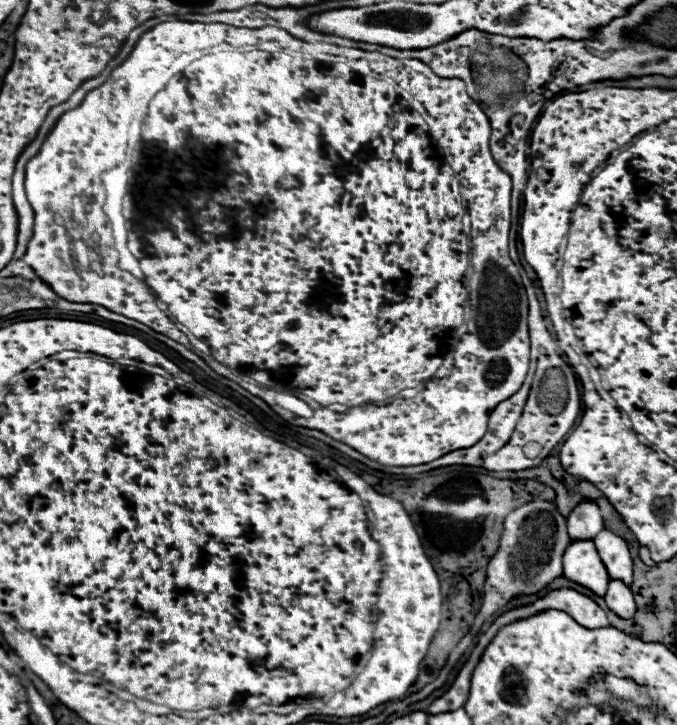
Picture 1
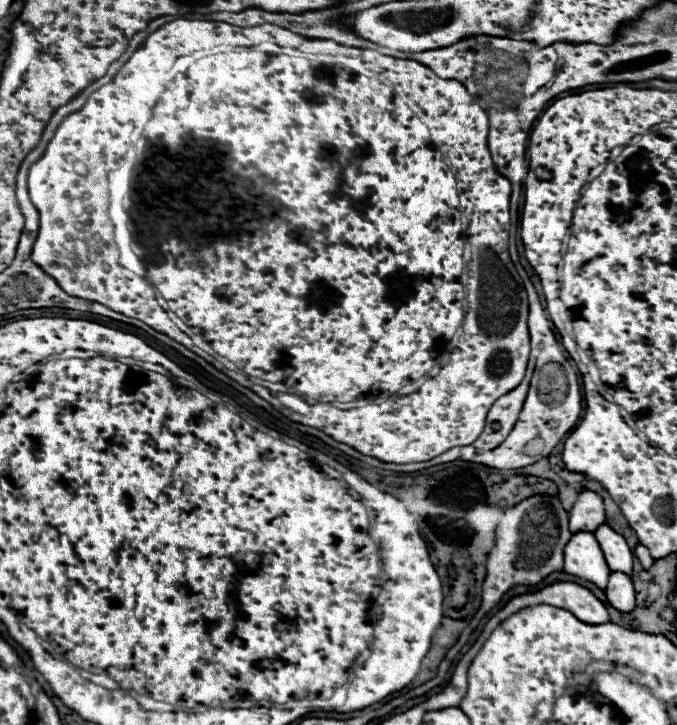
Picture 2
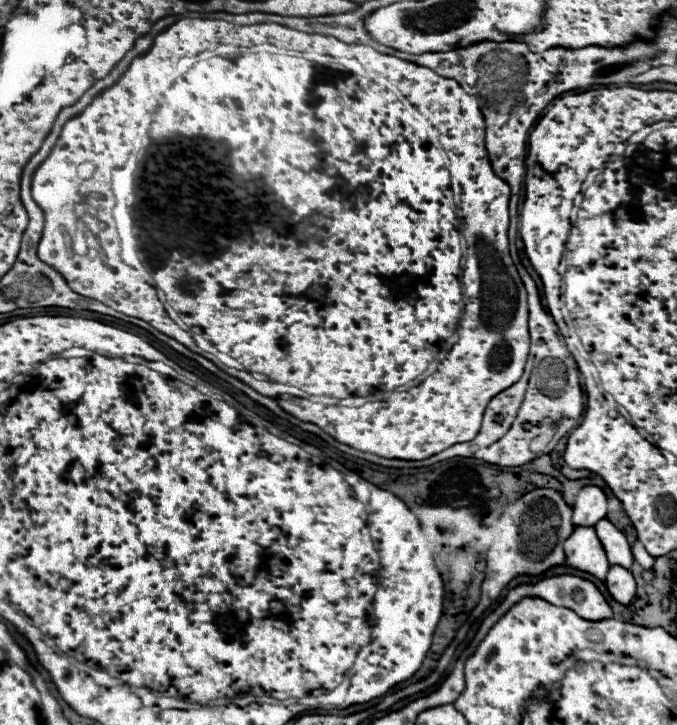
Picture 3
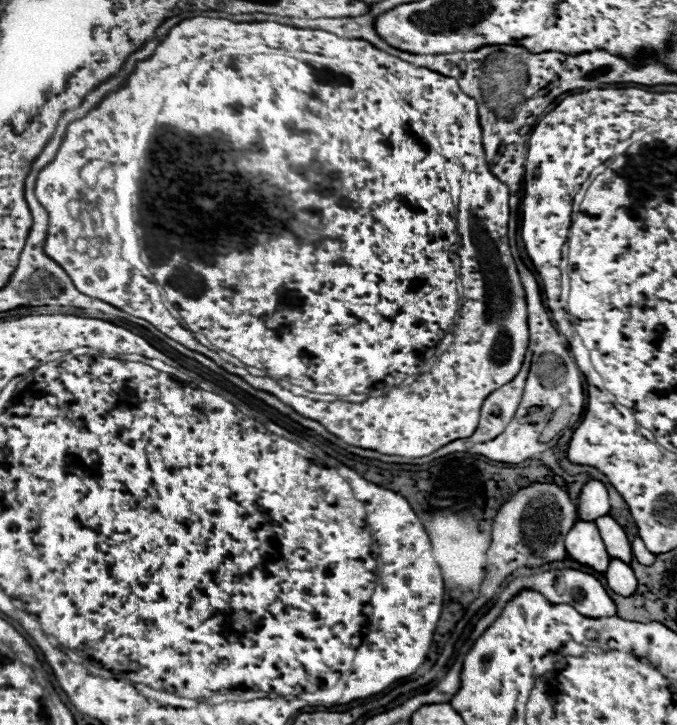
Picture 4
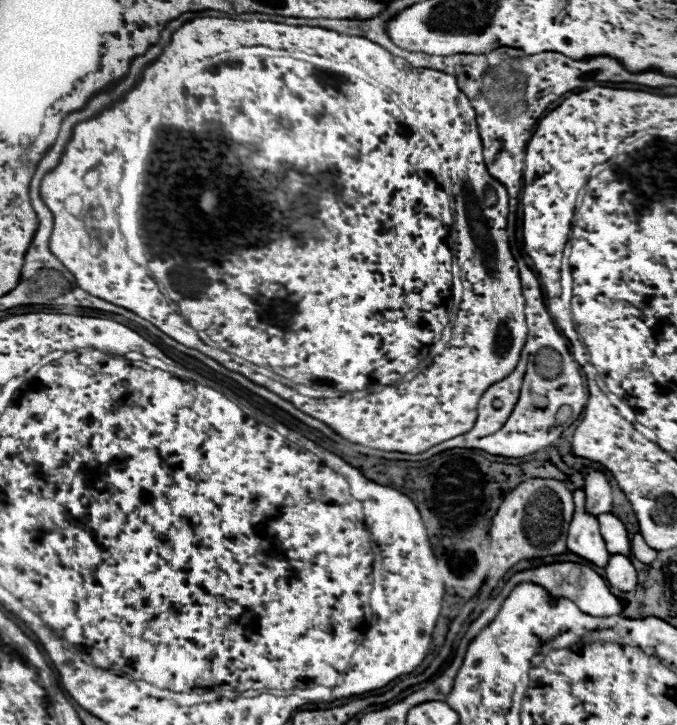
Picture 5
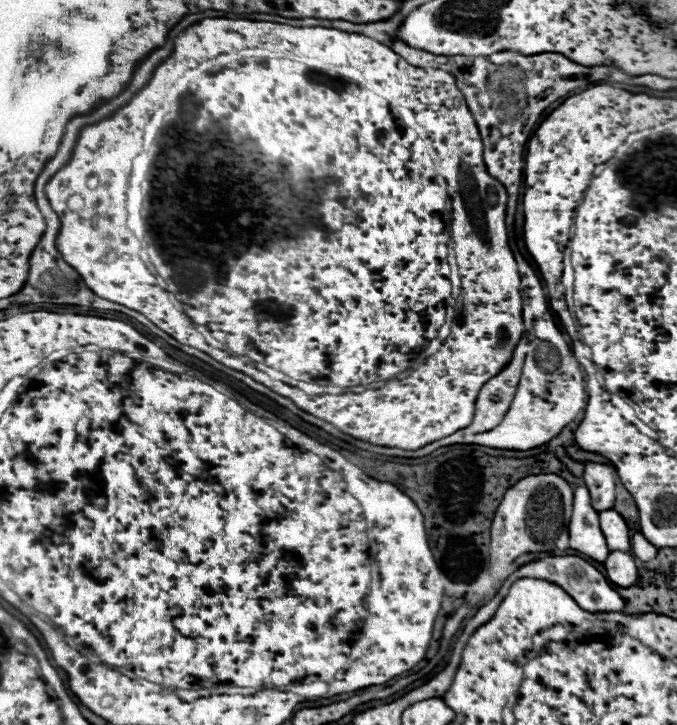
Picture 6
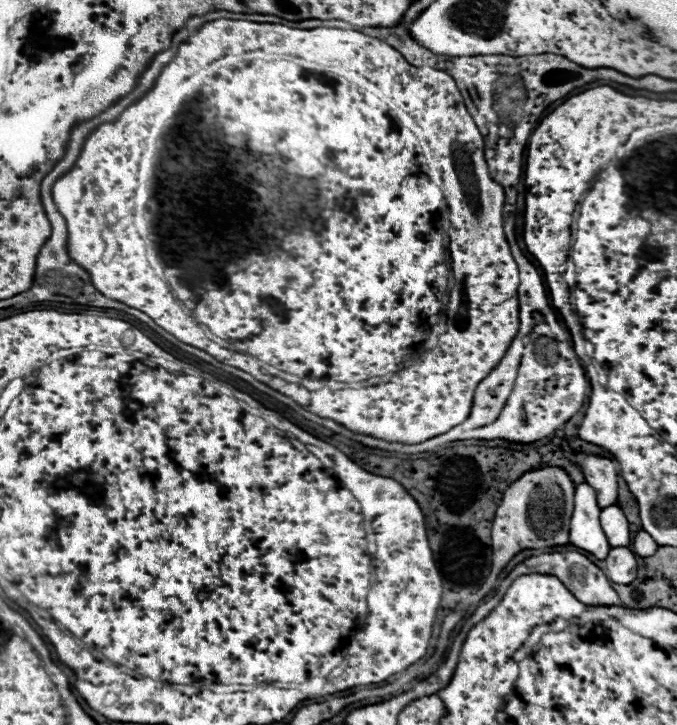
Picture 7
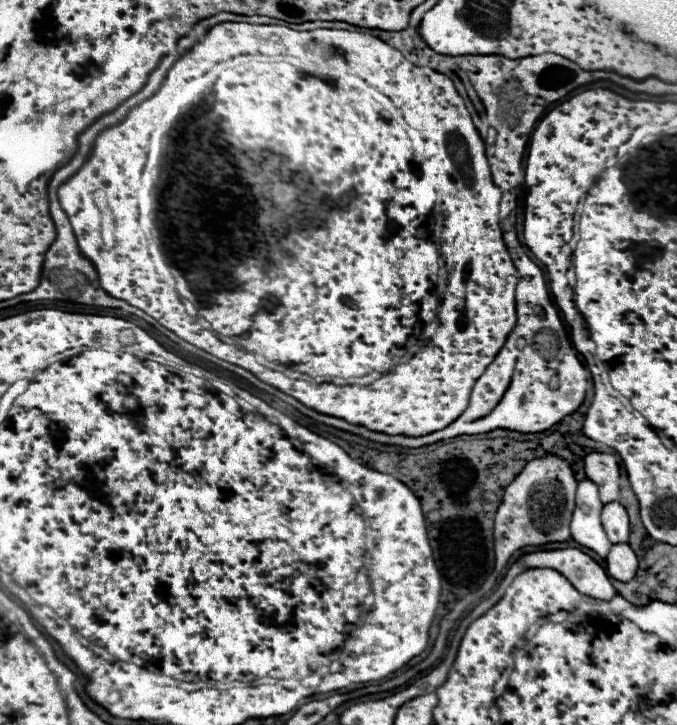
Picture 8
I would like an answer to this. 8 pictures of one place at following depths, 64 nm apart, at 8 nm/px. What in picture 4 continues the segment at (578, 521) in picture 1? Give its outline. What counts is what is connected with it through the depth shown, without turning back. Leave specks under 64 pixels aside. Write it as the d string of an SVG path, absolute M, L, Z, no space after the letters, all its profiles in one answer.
M592 478L590 482L584 484L576 508L578 508L578 518L582 520L596 520L608 514L610 512L608 488L600 480Z

